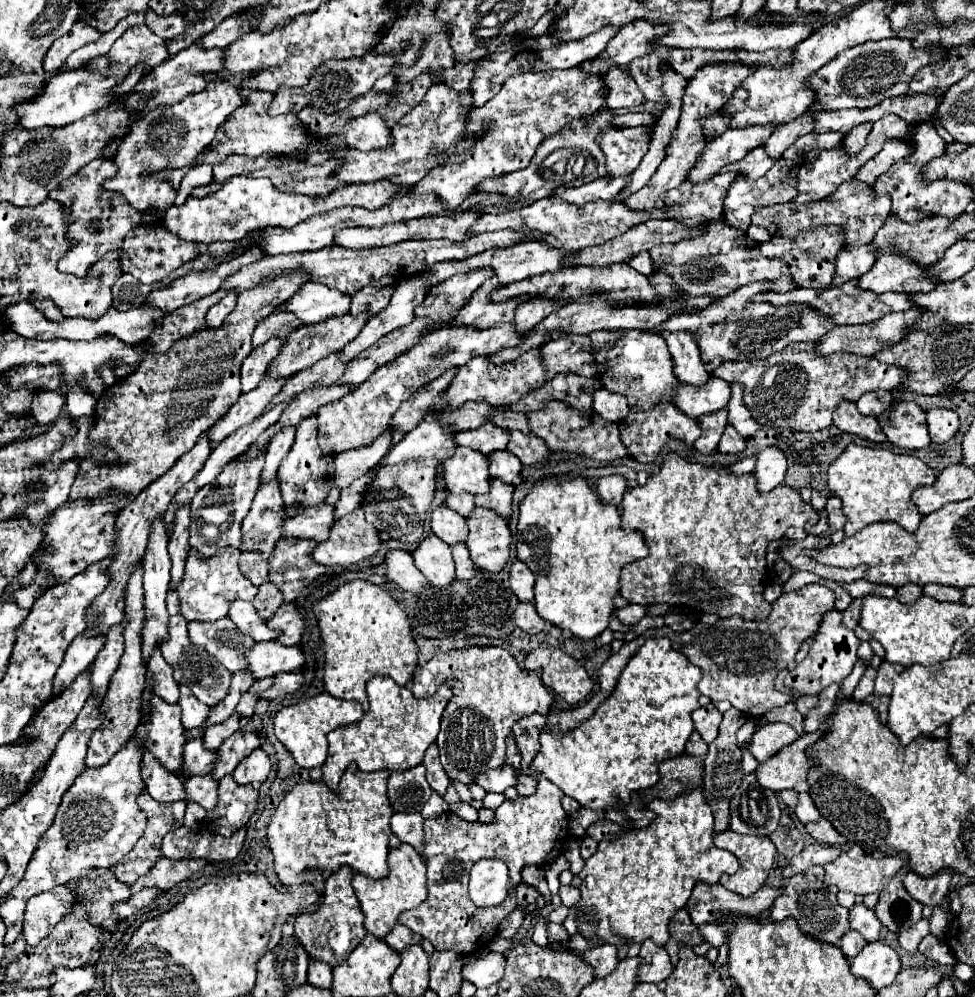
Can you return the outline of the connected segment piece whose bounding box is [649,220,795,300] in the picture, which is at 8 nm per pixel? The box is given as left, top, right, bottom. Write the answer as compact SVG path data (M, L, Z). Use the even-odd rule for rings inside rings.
M721 220L707 222L703 228L703 234L691 240L681 240L677 244L661 244L649 250L649 256L653 260L653 268L659 272L665 272L671 276L673 286L681 294L689 296L711 296L711 298L725 298L731 292L739 290L745 284L751 282L763 282L767 280L771 286L771 292L789 292L793 290L793 282L789 282L789 270L785 270L785 262L777 258L761 258L751 254L751 240L741 234L739 230L733 230L731 226L725 226Z

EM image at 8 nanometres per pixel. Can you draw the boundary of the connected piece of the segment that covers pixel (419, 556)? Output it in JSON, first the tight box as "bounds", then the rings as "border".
{"bounds":[413,534,455,588],"border":[[[429,534],[419,544],[419,548],[413,552],[413,560],[431,582],[431,586],[445,588],[455,580],[455,562],[451,556],[451,548],[445,546],[435,534]]]}

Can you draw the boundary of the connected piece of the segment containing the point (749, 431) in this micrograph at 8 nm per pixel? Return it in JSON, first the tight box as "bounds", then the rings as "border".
{"bounds":[729,384,761,438],"border":[[[733,384],[733,398],[729,400],[729,424],[743,436],[753,438],[757,430],[761,430],[761,424],[753,420],[749,408],[743,402],[743,390],[741,386]]]}

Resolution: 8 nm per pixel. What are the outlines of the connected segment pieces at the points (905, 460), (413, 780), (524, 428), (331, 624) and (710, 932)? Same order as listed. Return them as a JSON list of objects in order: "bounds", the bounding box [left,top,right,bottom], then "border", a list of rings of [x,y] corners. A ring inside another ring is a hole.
[{"bounds":[827,446,935,536],"border":[[[849,446],[833,466],[827,470],[827,486],[833,496],[841,498],[843,514],[847,516],[845,534],[853,536],[861,528],[873,522],[897,522],[907,532],[915,532],[921,522],[917,506],[911,502],[911,494],[919,486],[931,486],[935,482],[933,470],[911,454],[893,454],[891,450]]]},{"bounds":[389,766,433,812],"border":[[[425,766],[389,776],[389,800],[395,812],[419,812],[433,790],[425,780]]]},{"bounds":[493,410,529,434],"border":[[[503,410],[495,412],[493,422],[505,430],[519,430],[523,434],[529,434],[529,422],[527,422],[527,414],[517,414],[517,412],[509,412],[505,414]]]},{"bounds":[313,580,417,712],"border":[[[353,580],[313,606],[325,642],[325,690],[341,700],[357,700],[363,712],[367,704],[367,680],[381,674],[407,686],[417,666],[417,644],[405,610],[379,586]]]},{"bounds":[699,924,729,948],"border":[[[703,924],[703,926],[699,926],[699,930],[701,930],[701,934],[705,936],[705,942],[709,942],[711,946],[715,946],[715,948],[719,948],[723,942],[725,942],[725,936],[727,936],[727,932],[729,932],[729,924],[727,926],[717,926],[717,924]]]}]

